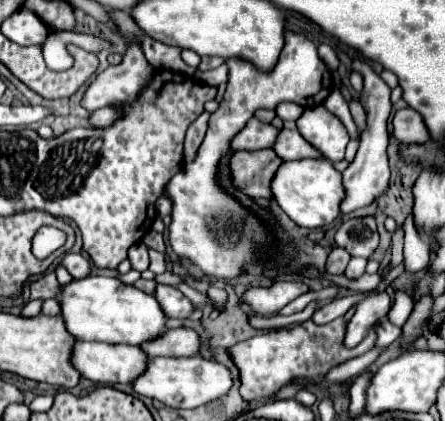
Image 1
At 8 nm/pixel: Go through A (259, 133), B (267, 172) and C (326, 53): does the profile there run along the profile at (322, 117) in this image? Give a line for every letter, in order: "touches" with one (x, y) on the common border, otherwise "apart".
A: apart
B: apart
C: apart

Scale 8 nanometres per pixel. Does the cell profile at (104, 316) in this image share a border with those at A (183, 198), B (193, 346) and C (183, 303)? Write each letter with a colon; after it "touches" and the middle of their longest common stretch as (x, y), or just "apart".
A: apart
B: touches (155, 338)
C: touches (160, 305)

